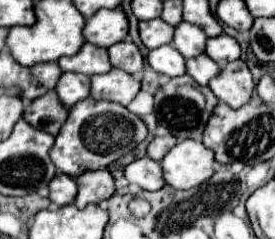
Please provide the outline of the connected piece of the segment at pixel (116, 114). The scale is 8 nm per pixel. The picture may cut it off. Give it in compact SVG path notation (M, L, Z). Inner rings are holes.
M85 98L69 108L67 122L61 126L55 144L51 148L51 162L55 162L59 172L77 178L85 170L107 168L111 162L115 162L123 154L131 152L139 142L143 142L145 136L147 126L125 106Z

